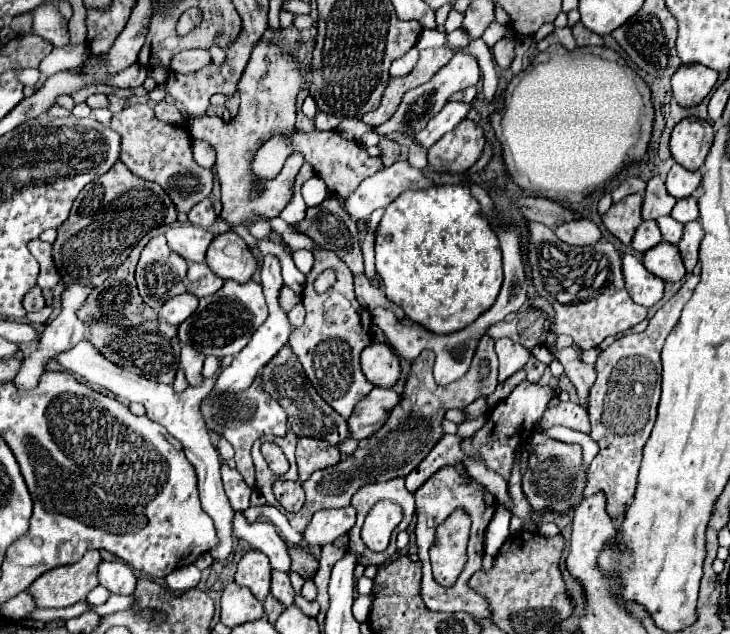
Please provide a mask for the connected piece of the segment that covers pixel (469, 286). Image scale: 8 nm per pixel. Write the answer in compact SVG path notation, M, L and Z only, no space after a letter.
M434 186L434 188L428 188L428 190L406 190L402 192L384 212L380 224L378 224L378 232L376 232L376 272L380 274L382 282L384 282L384 292L386 296L398 304L404 314L422 324L426 330L434 332L434 334L450 334L450 332L458 332L458 330L464 330L466 326L470 326L480 314L484 314L488 308L492 308L492 304L496 302L498 294L500 294L500 288L502 288L502 250L500 250L500 242L496 238L496 234L492 232L488 220L486 220L486 214L482 212L478 200L470 194L468 186Z

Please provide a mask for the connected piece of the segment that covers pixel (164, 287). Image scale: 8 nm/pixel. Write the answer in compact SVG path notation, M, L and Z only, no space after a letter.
M160 234L152 238L142 250L136 282L140 296L152 308L160 308L166 300L184 294L186 278L186 262L176 252L172 252L166 244L166 238Z

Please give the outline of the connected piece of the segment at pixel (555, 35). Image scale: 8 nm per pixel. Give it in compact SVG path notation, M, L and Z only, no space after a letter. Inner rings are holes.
M564 26L564 28L556 28L556 30L554 30L552 34L548 34L544 40L540 40L536 48L538 48L540 52L544 52L550 44L562 44L562 46L566 46L568 50L574 50L574 48L576 48L572 30L570 30L568 26Z

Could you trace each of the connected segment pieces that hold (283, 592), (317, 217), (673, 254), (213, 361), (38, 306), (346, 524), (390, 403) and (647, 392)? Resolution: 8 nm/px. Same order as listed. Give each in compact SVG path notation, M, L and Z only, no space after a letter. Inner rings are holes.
M272 572L272 596L282 602L286 608L294 604L294 588L290 584L290 578L286 572Z
M328 196L322 204L308 208L306 218L302 222L298 222L294 226L298 232L310 236L314 242L318 242L320 246L328 246L328 250L336 252L350 269L350 272L356 274L364 274L364 264L362 264L362 252L360 252L360 234L358 234L358 226L356 222L348 216L348 212L342 210L338 198Z
M660 242L652 250L644 252L642 264L648 272L660 276L664 282L678 282L686 274L680 252L670 242Z
M206 356L206 362L204 362L204 376L210 378L210 376L216 376L218 370L220 370L222 362L218 356Z
M34 286L26 296L24 296L24 308L28 312L38 312L44 308L44 298L42 298L42 290L38 286Z
M352 506L340 510L320 510L312 516L308 528L304 530L304 540L310 546L332 544L342 534L350 532L356 522L356 510Z
M374 388L364 400L358 402L352 418L348 418L352 438L362 440L378 432L386 424L386 418L396 404L400 404L398 392L392 388Z
M688 276L682 288L672 296L658 312L650 318L650 324L640 334L628 334L618 340L614 340L606 350L600 352L596 362L596 382L590 390L590 438L600 446L598 456L588 466L586 476L586 488L582 498L588 498L596 494L598 490L606 492L608 498L608 514L614 520L622 518L624 508L634 498L636 486L638 486L638 470L642 460L642 448L646 440L650 438L652 426L656 422L656 408L660 402L660 350L664 346L666 336L676 326L682 308L690 300L698 276Z

